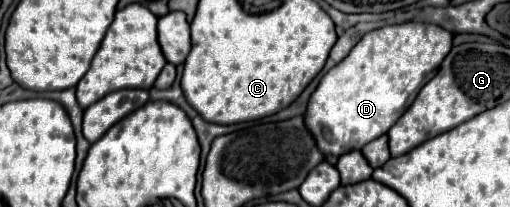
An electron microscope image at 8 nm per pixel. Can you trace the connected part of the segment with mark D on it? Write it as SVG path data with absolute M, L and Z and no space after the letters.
M406 22L398 26L384 26L364 34L364 38L350 50L350 54L322 76L320 84L316 86L316 90L308 100L304 120L306 128L314 134L318 142L318 150L322 150L324 156L328 154L340 156L352 150L360 150L362 146L366 146L366 142L372 142L374 138L386 134L414 102L420 88L434 78L450 48L452 48L452 34L436 24Z

